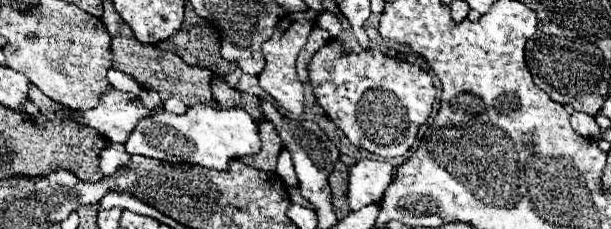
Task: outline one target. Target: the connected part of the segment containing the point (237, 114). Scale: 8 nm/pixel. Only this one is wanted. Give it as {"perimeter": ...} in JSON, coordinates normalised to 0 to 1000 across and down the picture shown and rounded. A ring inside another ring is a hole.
{"perimeter":[[[321,454],[318,472],[308,472],[301,507],[259,480],[259,498],[226,533],[219,585],[213,585],[206,620],[206,664],[282,716],[308,707],[357,751],[373,751],[376,699],[390,699],[393,681],[426,664],[426,594],[422,541],[396,472],[363,480]]]}

